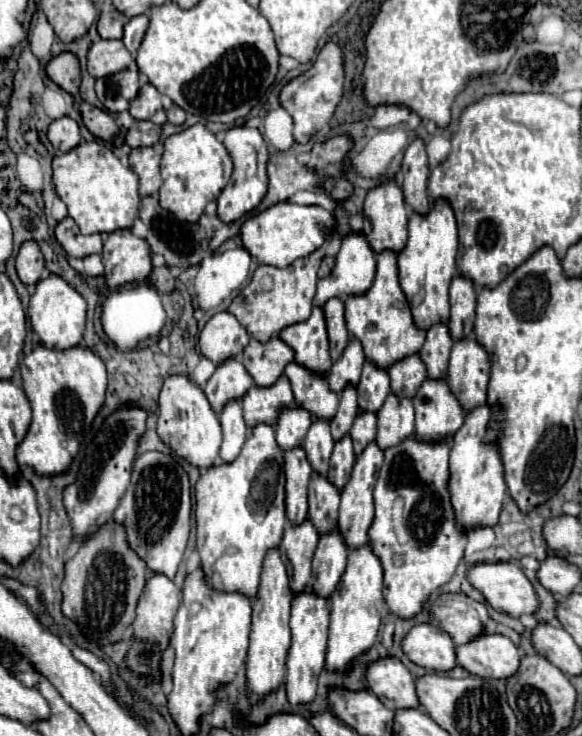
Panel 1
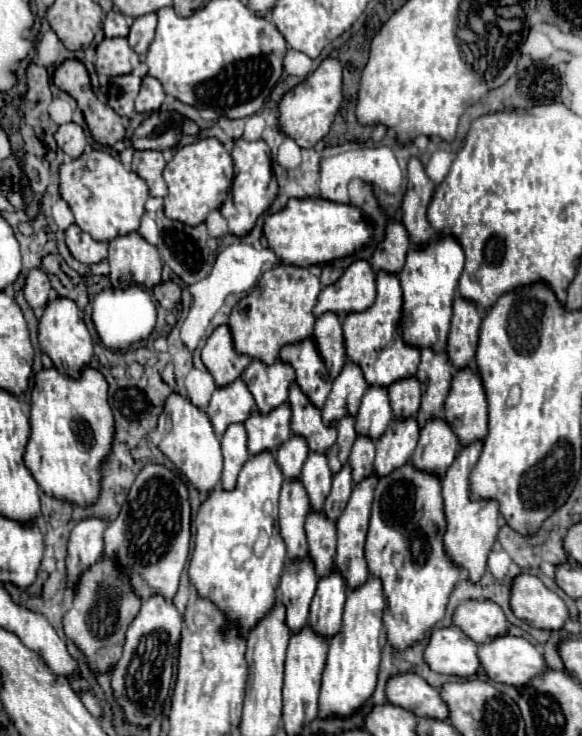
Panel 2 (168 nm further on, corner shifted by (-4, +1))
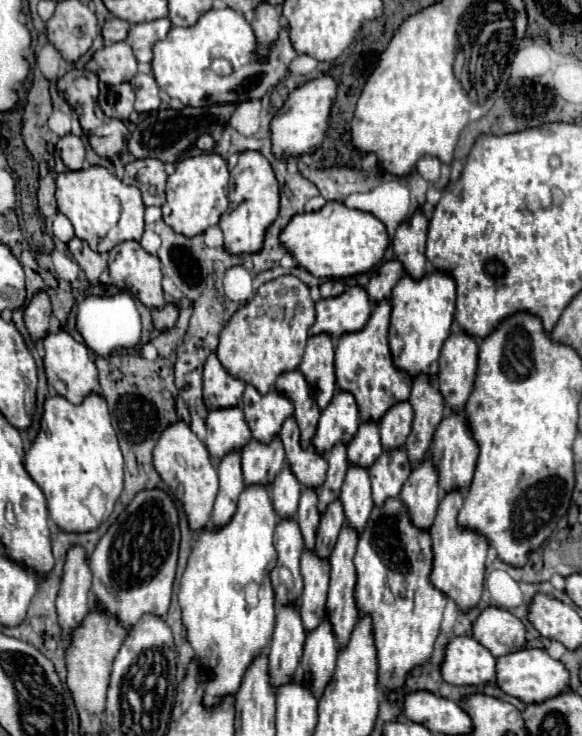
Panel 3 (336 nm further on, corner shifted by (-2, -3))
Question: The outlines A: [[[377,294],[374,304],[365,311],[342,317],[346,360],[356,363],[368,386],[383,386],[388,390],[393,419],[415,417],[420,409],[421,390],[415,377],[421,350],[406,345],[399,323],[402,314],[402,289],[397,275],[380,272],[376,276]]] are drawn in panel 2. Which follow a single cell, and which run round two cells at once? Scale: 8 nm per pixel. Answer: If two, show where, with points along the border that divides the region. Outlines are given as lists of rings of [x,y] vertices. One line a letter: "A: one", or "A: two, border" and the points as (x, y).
A: two, border (414, 377), (407, 376), (395, 380), (387, 388)

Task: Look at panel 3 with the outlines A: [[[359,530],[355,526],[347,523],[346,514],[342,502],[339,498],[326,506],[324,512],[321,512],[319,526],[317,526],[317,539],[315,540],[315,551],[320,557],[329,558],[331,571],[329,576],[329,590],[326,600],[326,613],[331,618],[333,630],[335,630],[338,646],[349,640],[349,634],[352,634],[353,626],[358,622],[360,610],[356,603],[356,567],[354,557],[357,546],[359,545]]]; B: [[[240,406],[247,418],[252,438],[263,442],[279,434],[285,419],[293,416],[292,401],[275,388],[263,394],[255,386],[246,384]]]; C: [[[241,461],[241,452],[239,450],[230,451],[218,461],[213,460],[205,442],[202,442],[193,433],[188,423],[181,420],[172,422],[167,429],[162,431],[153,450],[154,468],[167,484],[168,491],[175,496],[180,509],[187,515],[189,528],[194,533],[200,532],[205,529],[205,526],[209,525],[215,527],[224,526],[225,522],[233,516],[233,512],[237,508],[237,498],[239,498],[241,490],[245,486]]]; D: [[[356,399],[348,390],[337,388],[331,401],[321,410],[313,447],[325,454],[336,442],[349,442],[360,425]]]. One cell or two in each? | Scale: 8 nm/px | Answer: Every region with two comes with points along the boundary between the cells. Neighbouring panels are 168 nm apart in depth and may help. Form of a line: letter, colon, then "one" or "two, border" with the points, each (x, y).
A: two, border (346, 522), (339, 530), (329, 557)
B: one
C: two, border (216, 461), (218, 489), (212, 505), (210, 524)
D: one

